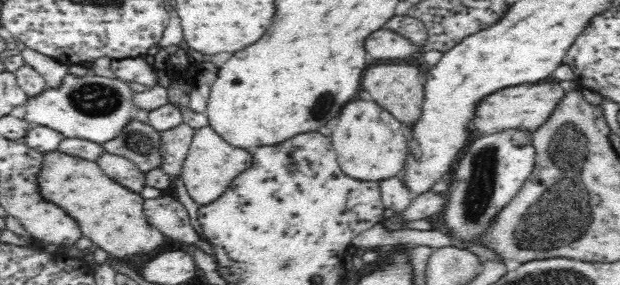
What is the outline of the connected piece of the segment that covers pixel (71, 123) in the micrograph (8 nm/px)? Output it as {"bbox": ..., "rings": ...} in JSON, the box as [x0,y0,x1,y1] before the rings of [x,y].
{"bbox":[24,74,137,144],"rings":[[[89,74],[87,76],[63,76],[59,88],[45,88],[45,92],[31,96],[24,102],[27,122],[36,122],[61,133],[65,138],[82,138],[97,144],[113,140],[129,120],[135,118],[137,105],[133,103],[133,91],[126,81]]]}

